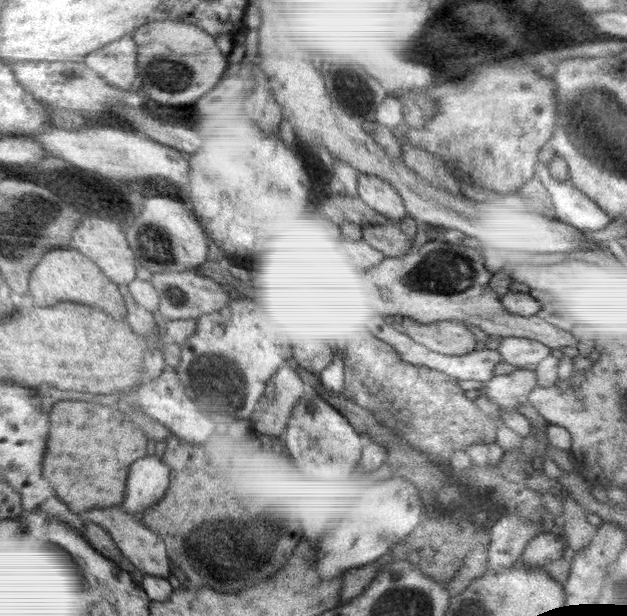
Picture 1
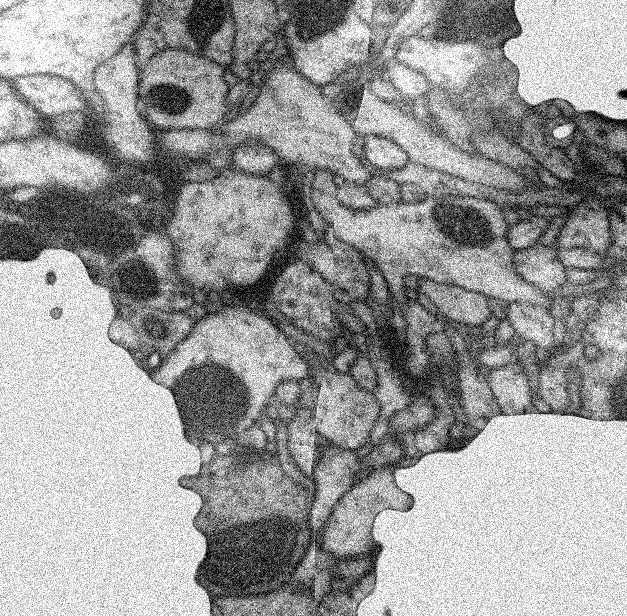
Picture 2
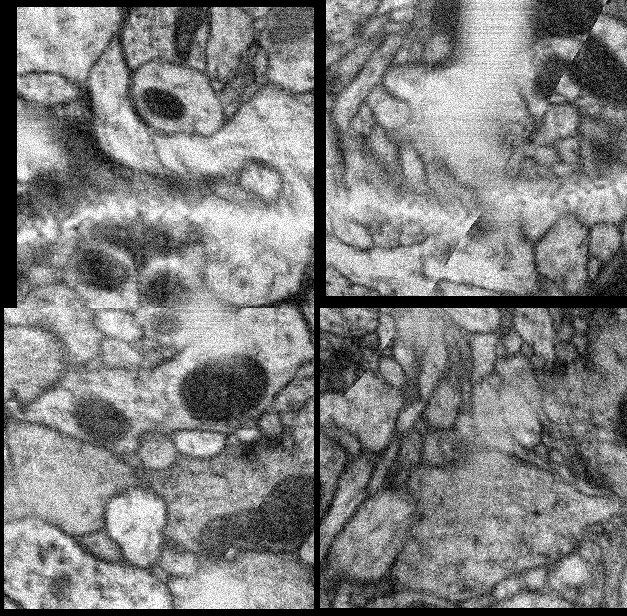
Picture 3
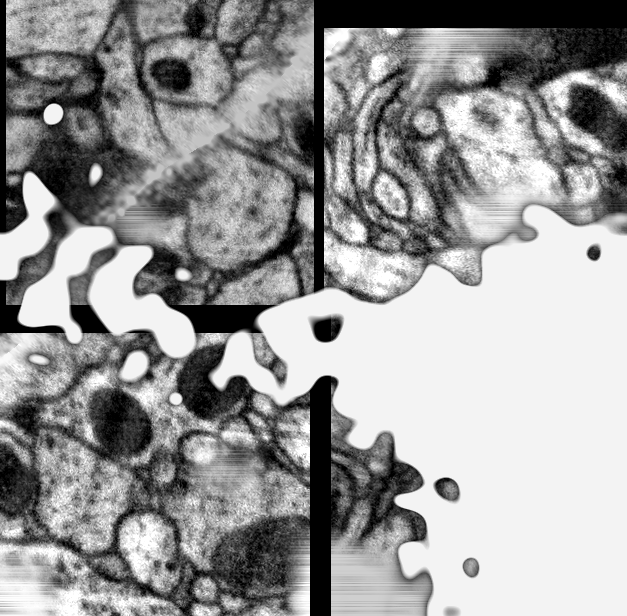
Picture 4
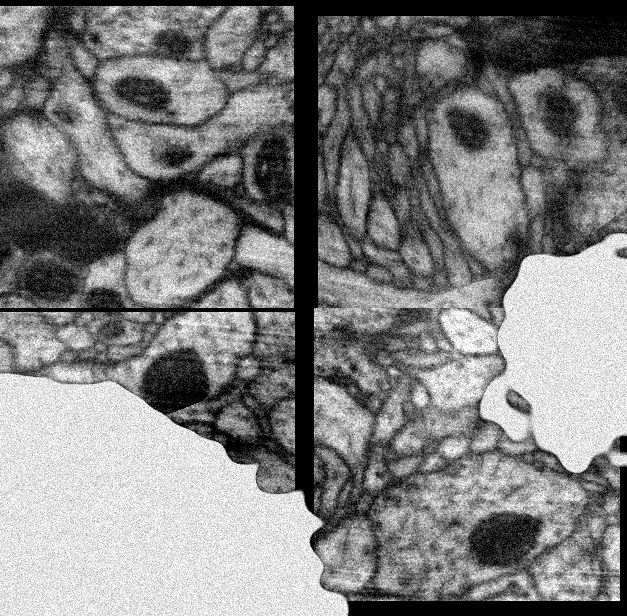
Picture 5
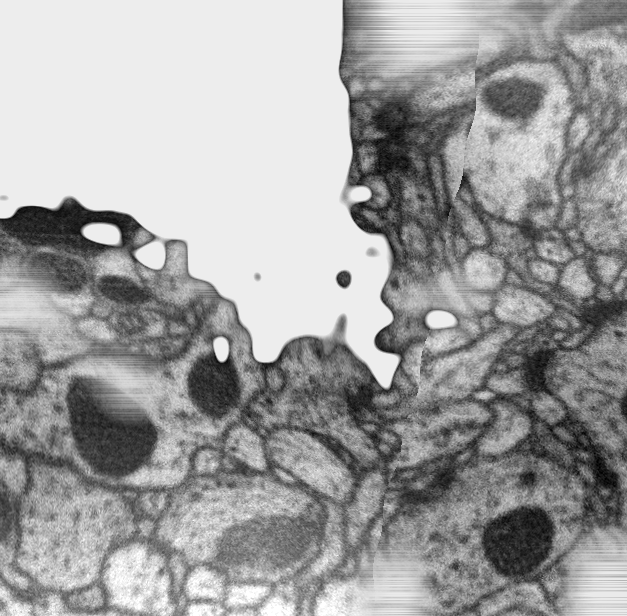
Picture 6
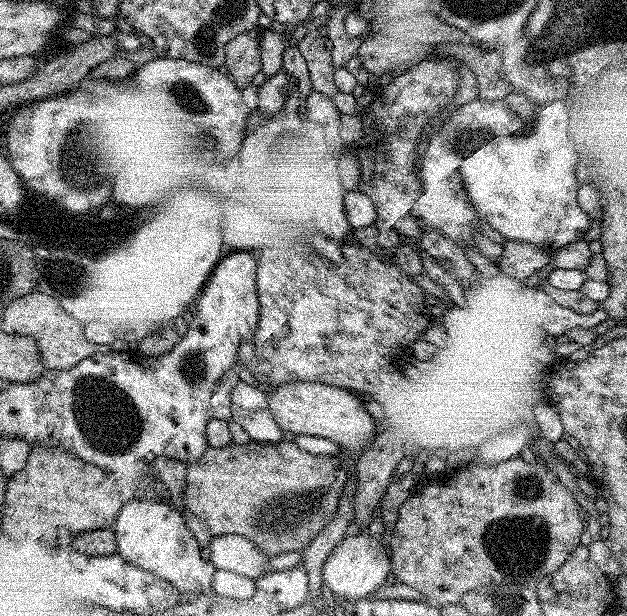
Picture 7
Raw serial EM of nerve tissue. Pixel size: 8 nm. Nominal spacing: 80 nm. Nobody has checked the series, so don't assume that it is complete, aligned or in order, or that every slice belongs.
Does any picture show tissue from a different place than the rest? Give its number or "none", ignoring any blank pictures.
none

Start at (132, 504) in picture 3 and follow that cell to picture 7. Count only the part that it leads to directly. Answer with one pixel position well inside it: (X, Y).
(152, 533)

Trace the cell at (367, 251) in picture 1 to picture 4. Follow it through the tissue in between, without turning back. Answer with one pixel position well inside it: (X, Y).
(351, 228)

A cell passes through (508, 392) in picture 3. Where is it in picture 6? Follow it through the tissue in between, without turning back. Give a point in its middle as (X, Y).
(511, 427)

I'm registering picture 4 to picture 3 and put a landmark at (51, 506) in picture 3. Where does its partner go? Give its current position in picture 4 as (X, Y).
(67, 520)

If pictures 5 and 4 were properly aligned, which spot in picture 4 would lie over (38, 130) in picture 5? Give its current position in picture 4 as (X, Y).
(87, 112)

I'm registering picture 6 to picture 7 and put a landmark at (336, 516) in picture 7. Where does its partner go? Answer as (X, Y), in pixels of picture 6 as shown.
(323, 557)

